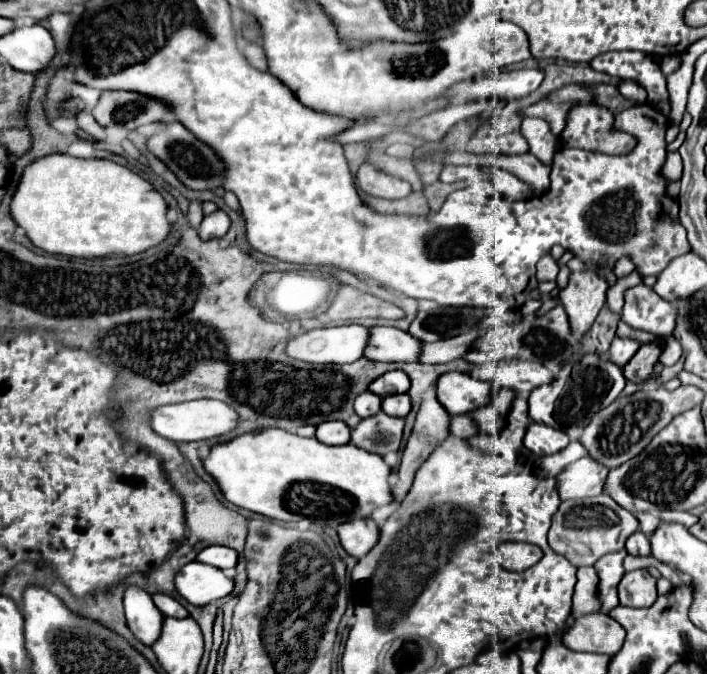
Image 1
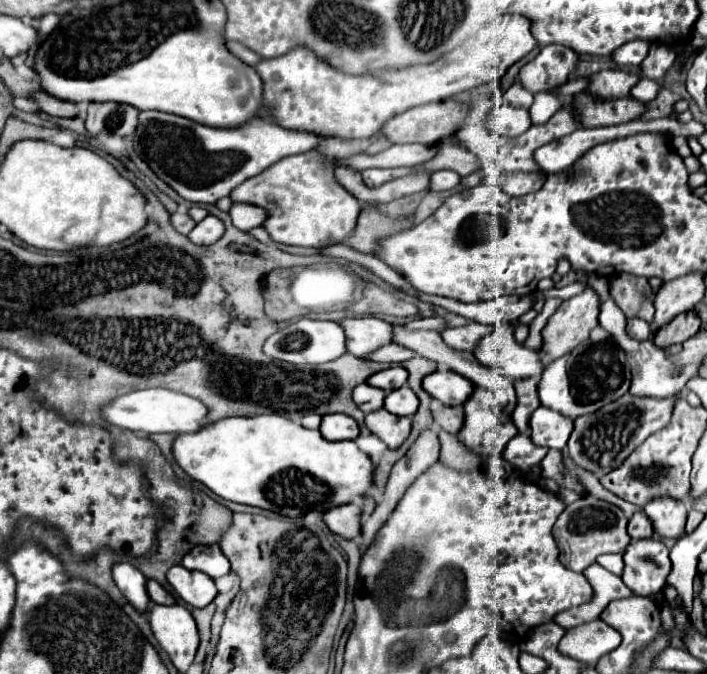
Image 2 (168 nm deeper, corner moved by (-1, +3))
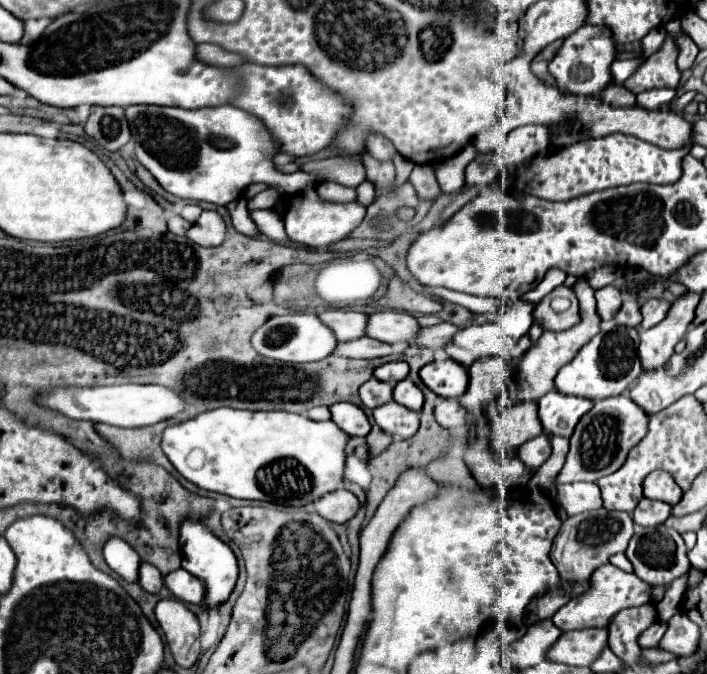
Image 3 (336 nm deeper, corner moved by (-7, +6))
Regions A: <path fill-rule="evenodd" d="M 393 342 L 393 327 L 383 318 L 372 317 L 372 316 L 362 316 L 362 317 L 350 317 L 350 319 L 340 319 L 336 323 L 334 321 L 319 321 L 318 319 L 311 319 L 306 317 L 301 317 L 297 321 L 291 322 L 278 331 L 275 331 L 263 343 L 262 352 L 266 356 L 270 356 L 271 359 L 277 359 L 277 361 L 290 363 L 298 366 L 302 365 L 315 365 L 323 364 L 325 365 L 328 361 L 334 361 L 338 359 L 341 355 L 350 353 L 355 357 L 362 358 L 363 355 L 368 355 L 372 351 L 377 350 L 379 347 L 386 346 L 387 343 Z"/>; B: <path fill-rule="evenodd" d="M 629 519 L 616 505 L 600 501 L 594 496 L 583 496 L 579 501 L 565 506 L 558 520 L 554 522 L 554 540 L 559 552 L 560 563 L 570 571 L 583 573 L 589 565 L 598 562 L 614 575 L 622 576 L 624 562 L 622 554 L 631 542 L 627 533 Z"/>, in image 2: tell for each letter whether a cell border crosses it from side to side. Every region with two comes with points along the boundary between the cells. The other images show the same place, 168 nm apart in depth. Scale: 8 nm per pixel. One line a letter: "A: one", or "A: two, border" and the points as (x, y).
A: two, border (337, 321), (345, 336), (345, 349), (347, 352)
B: two, border (621, 554), (603, 553), (596, 558), (597, 561)

